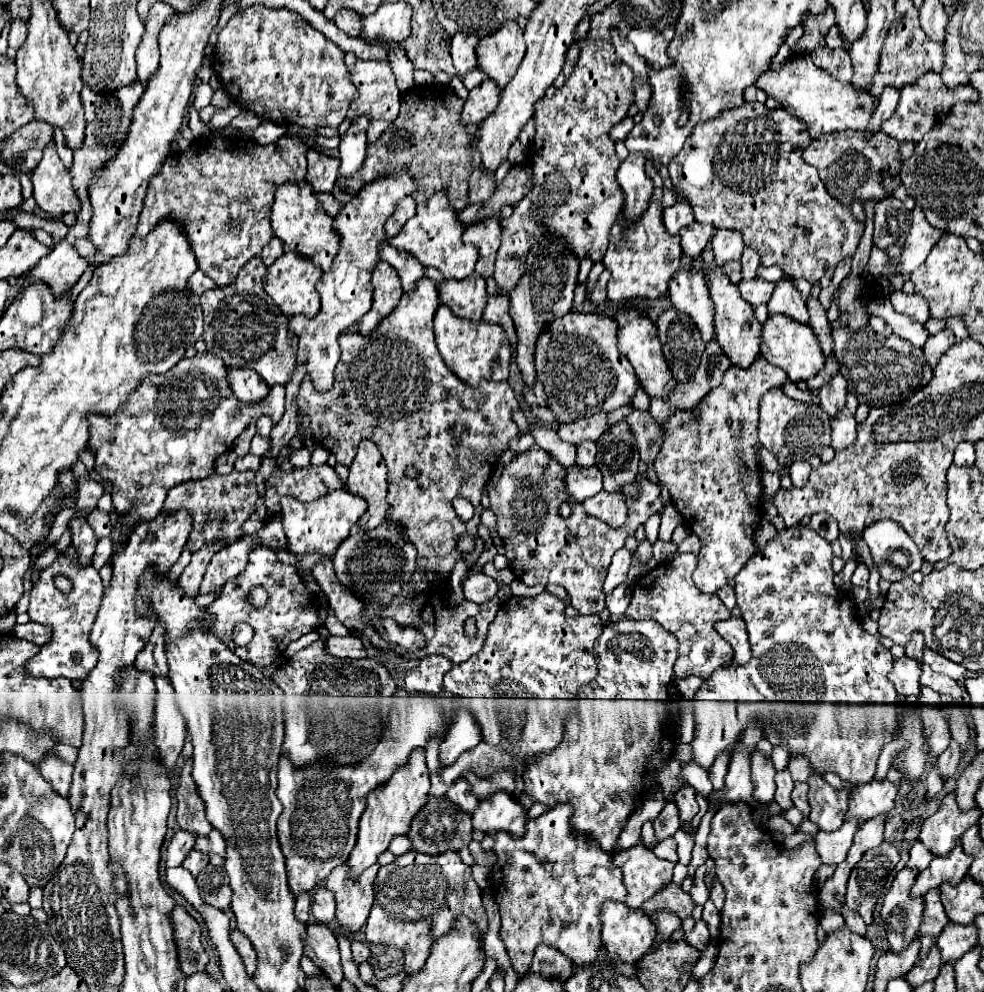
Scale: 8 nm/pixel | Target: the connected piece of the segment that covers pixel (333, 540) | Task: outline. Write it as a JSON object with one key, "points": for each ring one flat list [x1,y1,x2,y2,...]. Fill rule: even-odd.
{"points":[[346,490,330,492,328,496,314,500,312,504,300,504,292,498,280,500,280,508,282,508,280,516,282,516,284,534,288,540,288,550,300,558,306,554,312,554,312,552,318,552,324,556,334,556,338,544,344,540,344,536,348,536,350,528,366,512,366,506,368,504,364,504,364,500,348,494]]}

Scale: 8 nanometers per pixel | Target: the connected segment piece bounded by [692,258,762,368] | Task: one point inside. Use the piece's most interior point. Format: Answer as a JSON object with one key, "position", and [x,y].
{"position":[738,333]}

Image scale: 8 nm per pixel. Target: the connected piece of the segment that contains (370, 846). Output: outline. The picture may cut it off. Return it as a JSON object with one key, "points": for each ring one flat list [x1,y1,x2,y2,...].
{"points":[[416,748,410,752,408,762,400,766,386,784,378,786,376,790,368,792,366,796,366,810,360,816,360,830,356,846,348,858,348,866,352,870,352,876,360,876,368,866,372,866,380,852,384,852,394,836,400,836,408,832,408,824,412,822,412,816,416,816,418,808,424,806,424,800,430,790,430,778,428,768,424,762,424,750]]}

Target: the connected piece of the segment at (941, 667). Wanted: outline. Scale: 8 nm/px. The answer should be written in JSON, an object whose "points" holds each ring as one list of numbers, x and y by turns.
{"points":[[924,646,922,664,928,664,936,674,944,674,944,676,950,676,950,678,954,678,954,680,958,680,958,678,966,672,966,668,962,668,960,664,956,664,956,662,948,660,948,658,944,658,944,656,940,656,940,654,936,654,936,652,930,650,928,646]]}

